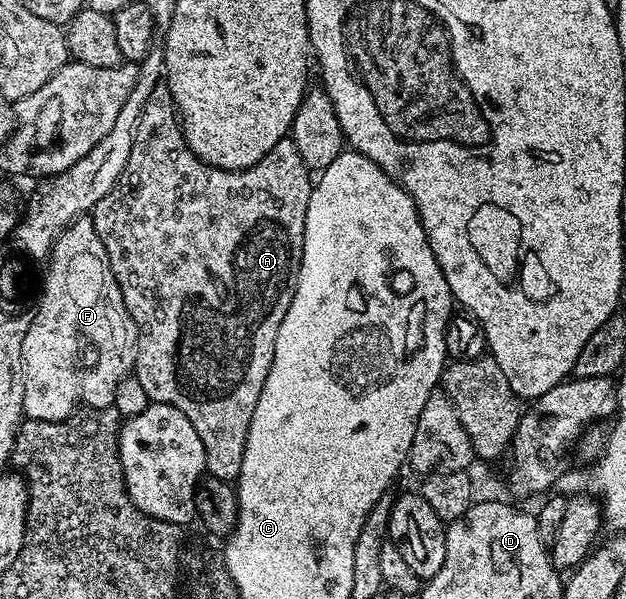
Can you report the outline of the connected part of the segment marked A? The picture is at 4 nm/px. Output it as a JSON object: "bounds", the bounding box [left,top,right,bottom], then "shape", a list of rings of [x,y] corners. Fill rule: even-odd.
{"bounds":[91,84,315,483],"shape":[[[162,84],[155,88],[155,92],[151,92],[151,96],[147,96],[147,104],[143,108],[143,116],[139,116],[137,130],[133,133],[131,156],[127,156],[127,164],[123,168],[119,180],[115,180],[115,188],[111,188],[111,192],[107,192],[107,196],[103,196],[103,200],[99,200],[99,204],[91,211],[93,227],[99,236],[99,240],[103,240],[103,248],[107,252],[107,260],[111,264],[111,272],[123,292],[123,300],[127,304],[127,312],[135,320],[135,324],[137,325],[135,377],[139,380],[139,384],[143,384],[150,403],[162,402],[171,408],[179,408],[179,412],[183,412],[183,416],[187,416],[187,420],[191,420],[191,428],[195,428],[195,432],[199,432],[199,440],[203,440],[205,469],[208,477],[218,478],[224,482],[236,483],[239,472],[241,471],[243,448],[247,444],[247,428],[251,424],[251,416],[255,412],[255,404],[259,400],[259,392],[267,380],[267,372],[271,372],[271,360],[275,356],[275,336],[279,332],[279,324],[283,324],[283,316],[287,316],[287,308],[291,304],[291,296],[297,291],[297,273],[301,267],[303,232],[305,231],[305,221],[307,220],[307,204],[311,200],[311,192],[315,185],[314,179],[312,177],[309,179],[309,177],[311,177],[311,171],[309,167],[306,166],[303,156],[299,156],[299,148],[295,148],[292,137],[289,136],[286,136],[279,144],[275,144],[275,148],[271,148],[271,152],[267,152],[267,156],[263,156],[263,160],[259,160],[254,166],[248,166],[246,170],[220,170],[214,166],[208,166],[206,162],[200,162],[199,159],[189,151],[189,145],[186,144],[185,138],[181,134],[177,111],[173,109],[173,97],[171,96],[171,92],[169,91],[168,85]]]}

